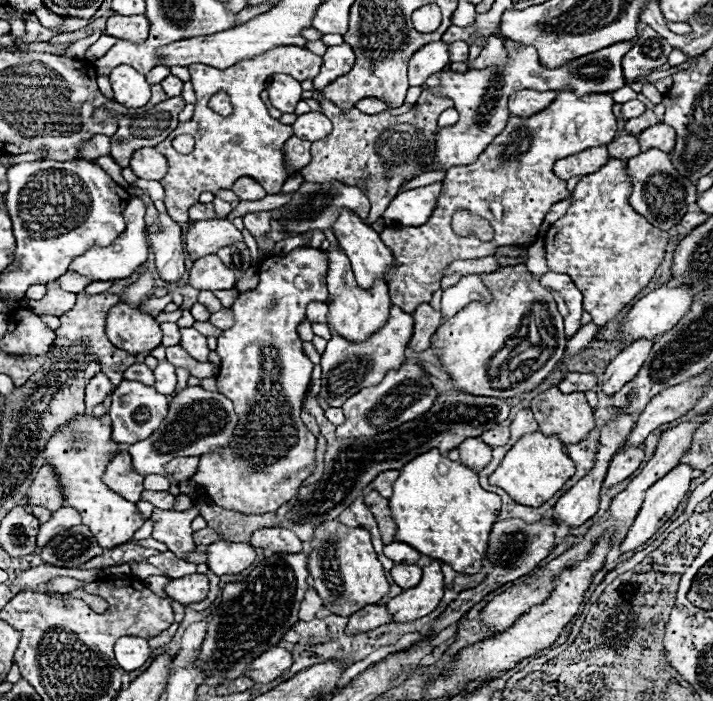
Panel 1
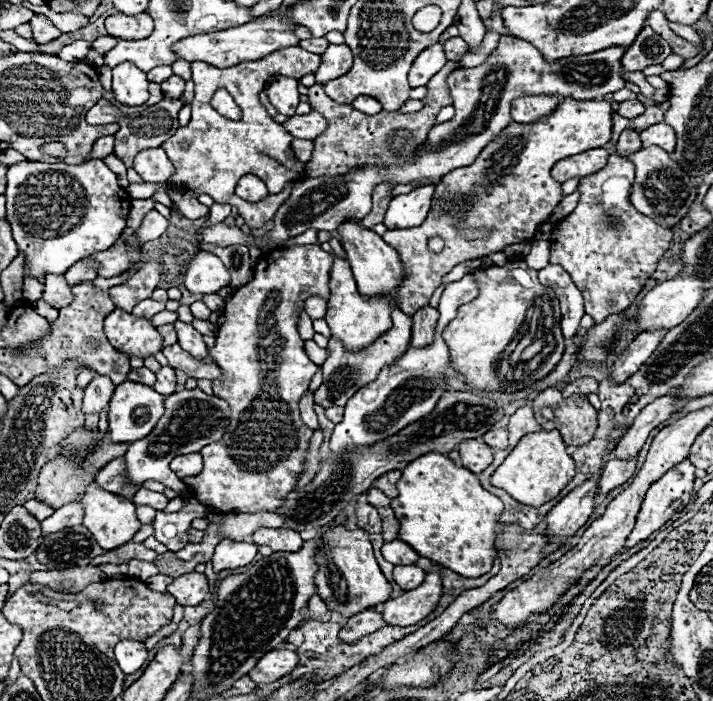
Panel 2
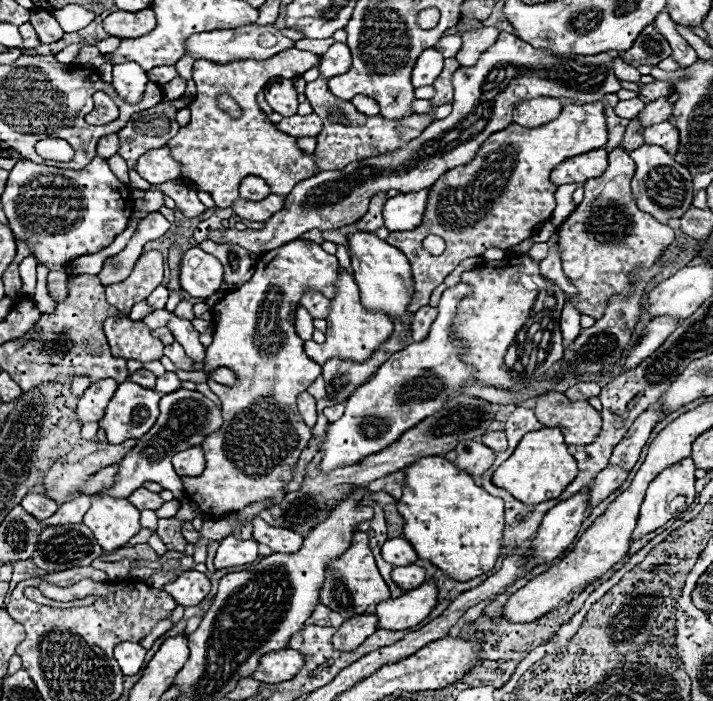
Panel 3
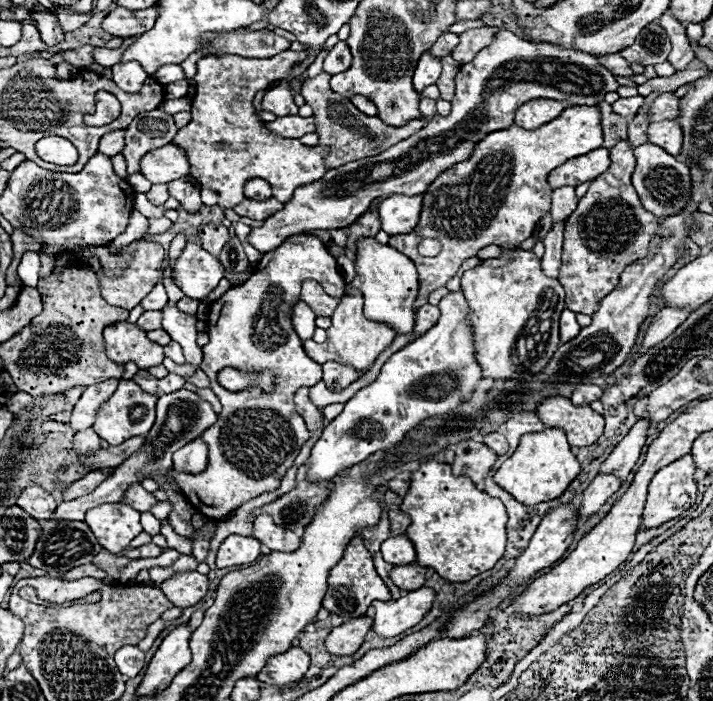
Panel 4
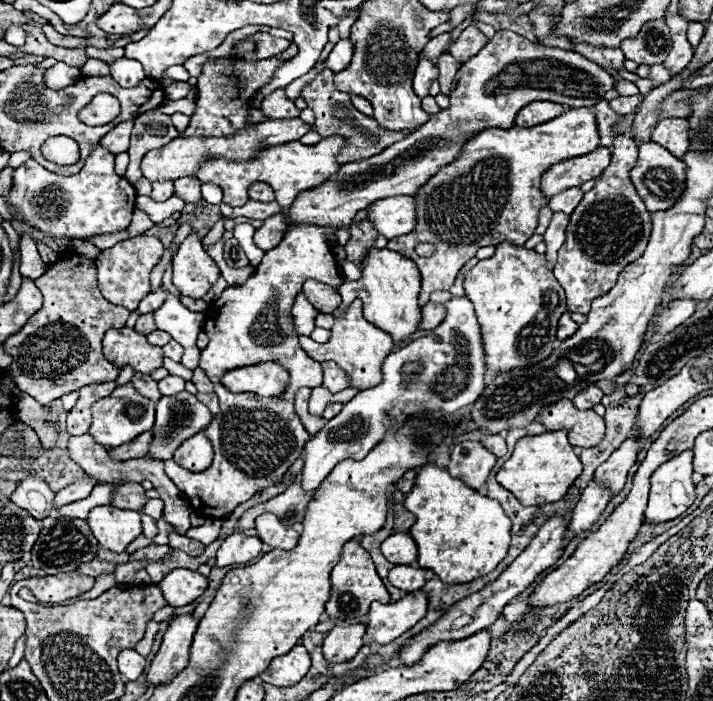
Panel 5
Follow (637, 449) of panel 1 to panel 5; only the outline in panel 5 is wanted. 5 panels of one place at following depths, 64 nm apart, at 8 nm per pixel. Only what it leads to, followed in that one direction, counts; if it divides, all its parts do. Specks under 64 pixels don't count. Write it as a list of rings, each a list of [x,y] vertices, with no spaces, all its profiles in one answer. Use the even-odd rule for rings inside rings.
[[[590,482],[590,486],[582,492],[576,508],[572,510],[572,520],[568,526],[568,538],[574,538],[578,532],[588,530],[594,520],[602,514],[610,500],[610,490],[598,482]]]

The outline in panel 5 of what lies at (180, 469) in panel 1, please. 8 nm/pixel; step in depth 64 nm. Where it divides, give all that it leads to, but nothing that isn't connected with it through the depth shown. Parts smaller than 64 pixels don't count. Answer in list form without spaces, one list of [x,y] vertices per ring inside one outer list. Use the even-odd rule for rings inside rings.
[[[198,432],[192,438],[184,440],[182,446],[174,452],[174,462],[186,470],[206,470],[212,458],[214,458],[214,452],[204,432]]]

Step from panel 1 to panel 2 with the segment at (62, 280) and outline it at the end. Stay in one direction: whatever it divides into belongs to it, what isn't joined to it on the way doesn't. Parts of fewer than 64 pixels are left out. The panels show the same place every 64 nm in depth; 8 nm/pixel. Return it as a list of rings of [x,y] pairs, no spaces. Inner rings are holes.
[[[80,260],[64,274],[64,278],[70,288],[83,281],[93,281],[96,277],[96,264],[92,260]]]

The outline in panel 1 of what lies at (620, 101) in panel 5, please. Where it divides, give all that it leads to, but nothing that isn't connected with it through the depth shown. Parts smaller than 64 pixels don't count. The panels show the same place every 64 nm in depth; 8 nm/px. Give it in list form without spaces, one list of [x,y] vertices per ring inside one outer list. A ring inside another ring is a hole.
[[[630,100],[626,104],[622,104],[622,114],[624,118],[636,118],[638,114],[644,114],[646,106],[640,100]]]

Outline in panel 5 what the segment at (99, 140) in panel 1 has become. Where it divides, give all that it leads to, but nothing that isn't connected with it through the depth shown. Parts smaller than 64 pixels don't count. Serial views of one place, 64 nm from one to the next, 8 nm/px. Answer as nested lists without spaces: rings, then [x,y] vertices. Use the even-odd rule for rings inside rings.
[[[133,120],[124,122],[124,124],[118,124],[116,128],[112,128],[102,140],[100,144],[106,146],[108,152],[114,152],[114,154],[120,154],[120,152],[126,152],[128,150],[128,142],[130,142],[130,132],[132,132]]]

